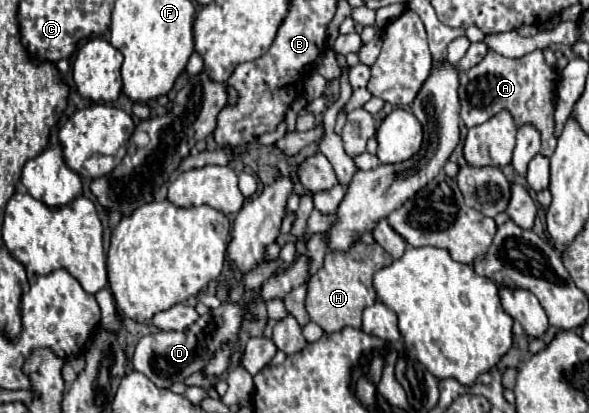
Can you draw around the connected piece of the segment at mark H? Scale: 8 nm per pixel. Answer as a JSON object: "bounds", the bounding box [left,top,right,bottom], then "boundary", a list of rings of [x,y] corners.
{"bounds":[305,243,391,333],"boundary":[[[353,243],[347,251],[327,251],[323,259],[323,267],[311,275],[307,283],[307,299],[305,309],[313,323],[317,323],[323,331],[333,333],[341,331],[343,327],[361,329],[361,313],[365,307],[375,303],[375,289],[373,289],[373,273],[391,265],[391,255],[379,247],[377,243]]]}

